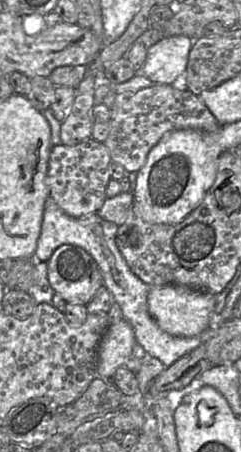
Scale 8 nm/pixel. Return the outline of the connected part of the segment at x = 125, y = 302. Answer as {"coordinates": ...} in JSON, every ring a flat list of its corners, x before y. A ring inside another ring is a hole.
{"coordinates":[[48,197,44,204,40,236,34,253,34,283,27,293,37,304,51,304,55,292,48,281,47,261,61,245,81,247,96,261,102,274,103,285,112,294,114,302,120,306,123,319,133,327,137,344,148,355,159,359,165,367,169,367,201,345,204,334,195,337,172,336,157,325,148,311,147,296,150,286,138,278,124,260,116,244,117,231,118,225,102,219,97,212,74,218,67,215,51,197]]}

